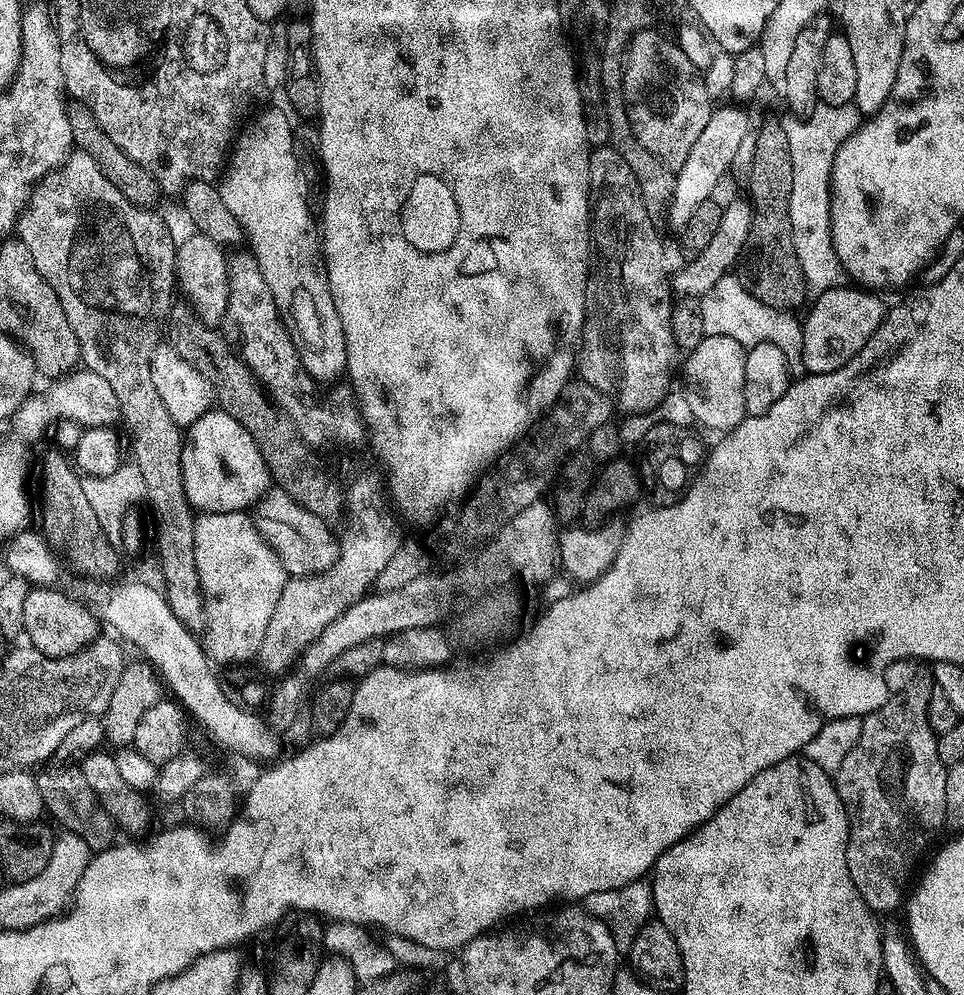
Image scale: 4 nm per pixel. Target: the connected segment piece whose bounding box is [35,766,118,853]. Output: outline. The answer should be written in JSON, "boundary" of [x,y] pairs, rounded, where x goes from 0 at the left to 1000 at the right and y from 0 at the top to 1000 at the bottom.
{"boundary":[[[46,770],[36,777],[39,786],[39,798],[44,798],[44,806],[46,807],[47,817],[52,821],[55,820],[63,829],[61,830],[67,836],[76,836],[81,838],[81,842],[85,842],[85,846],[89,846],[89,850],[96,856],[106,856],[110,852],[116,851],[118,841],[116,839],[122,836],[121,829],[115,820],[112,819],[110,813],[102,806],[102,802],[98,798],[98,794],[93,794],[89,782],[83,777],[82,771],[75,772],[50,772],[54,770]]]}

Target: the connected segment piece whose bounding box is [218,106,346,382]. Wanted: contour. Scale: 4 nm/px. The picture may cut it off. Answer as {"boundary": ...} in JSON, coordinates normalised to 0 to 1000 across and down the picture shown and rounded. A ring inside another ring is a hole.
{"boundary":[[[283,107],[277,111],[271,117],[262,116],[244,138],[234,168],[227,178],[226,188],[230,203],[234,203],[239,215],[247,219],[256,244],[261,244],[261,258],[268,263],[268,271],[272,271],[272,279],[276,279],[276,287],[280,287],[280,295],[284,295],[284,304],[300,336],[303,337],[303,343],[307,345],[313,368],[330,384],[344,381],[348,383],[359,374],[359,336],[355,332],[355,320],[351,320],[351,312],[346,308],[346,299],[340,286],[330,225],[329,222],[328,225],[324,222],[324,213],[320,210],[322,189],[315,184],[315,177],[309,171],[309,163],[305,159],[305,125],[302,125],[304,122],[301,118]]]}

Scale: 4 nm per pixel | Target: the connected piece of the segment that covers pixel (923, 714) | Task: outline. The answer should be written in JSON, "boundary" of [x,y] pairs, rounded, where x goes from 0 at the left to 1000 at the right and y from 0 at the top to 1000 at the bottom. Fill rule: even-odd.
{"boundary":[[[962,678],[949,683],[949,687],[942,688],[938,695],[927,696],[920,701],[918,708],[911,714],[907,714],[902,719],[894,723],[894,738],[890,738],[890,746],[886,746],[886,754],[878,758],[873,770],[865,778],[867,793],[876,807],[876,813],[880,819],[880,853],[878,854],[878,870],[882,874],[882,882],[886,882],[886,890],[890,890],[890,898],[898,907],[898,911],[907,919],[913,917],[925,917],[929,912],[937,910],[940,905],[940,893],[951,875],[950,863],[963,852],[963,847],[971,840],[971,835],[980,831],[981,825],[981,782],[983,781],[983,772],[973,762],[973,750],[971,749],[972,737],[967,735],[963,725],[963,711],[965,710],[965,697],[969,690],[968,684],[964,684]]]}

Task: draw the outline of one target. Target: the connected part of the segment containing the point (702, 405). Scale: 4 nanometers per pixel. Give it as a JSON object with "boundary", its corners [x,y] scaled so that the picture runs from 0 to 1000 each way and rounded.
{"boundary":[[[731,338],[722,351],[713,355],[710,362],[707,393],[716,404],[719,423],[742,436],[756,434],[772,423],[774,417],[774,376],[772,375],[773,347],[752,338]]]}

